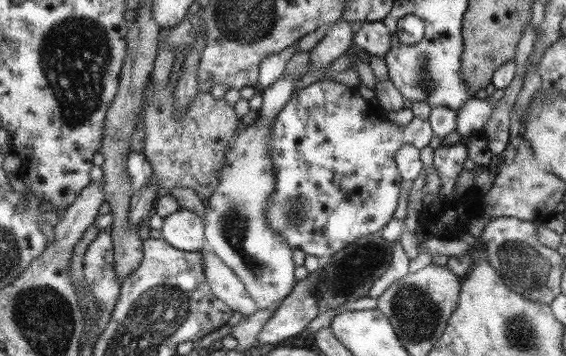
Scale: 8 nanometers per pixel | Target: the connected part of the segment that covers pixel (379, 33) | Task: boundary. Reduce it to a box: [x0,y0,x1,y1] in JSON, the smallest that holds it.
[352,22,391,58]

